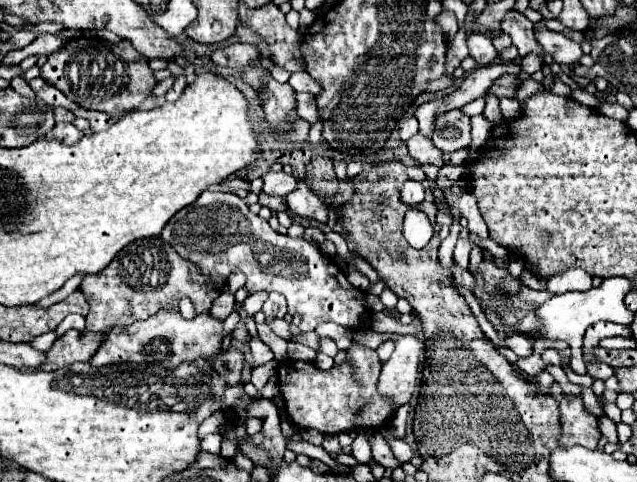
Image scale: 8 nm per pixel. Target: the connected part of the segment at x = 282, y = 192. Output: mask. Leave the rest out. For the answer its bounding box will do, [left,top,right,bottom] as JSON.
[263,172,297,196]

